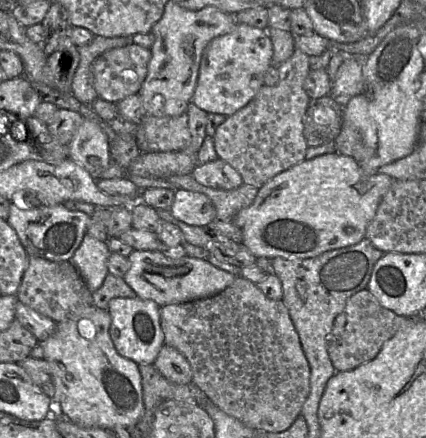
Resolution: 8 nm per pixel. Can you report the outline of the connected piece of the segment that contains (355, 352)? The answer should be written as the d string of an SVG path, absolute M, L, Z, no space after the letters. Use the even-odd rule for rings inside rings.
M367 288L352 295L348 299L344 310L335 318L328 338L328 354L336 372L353 370L374 359L379 354L383 345L397 333L407 320L409 318L399 316L381 306Z

